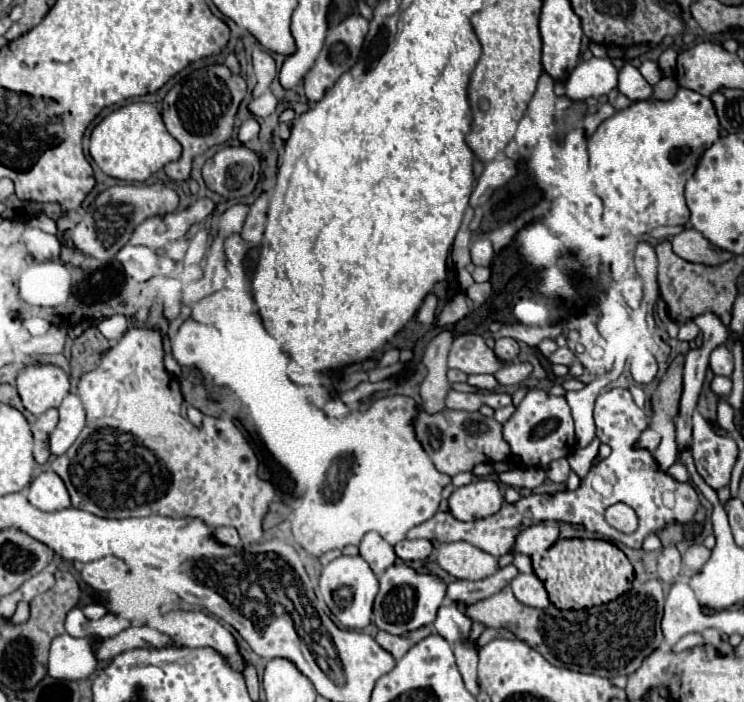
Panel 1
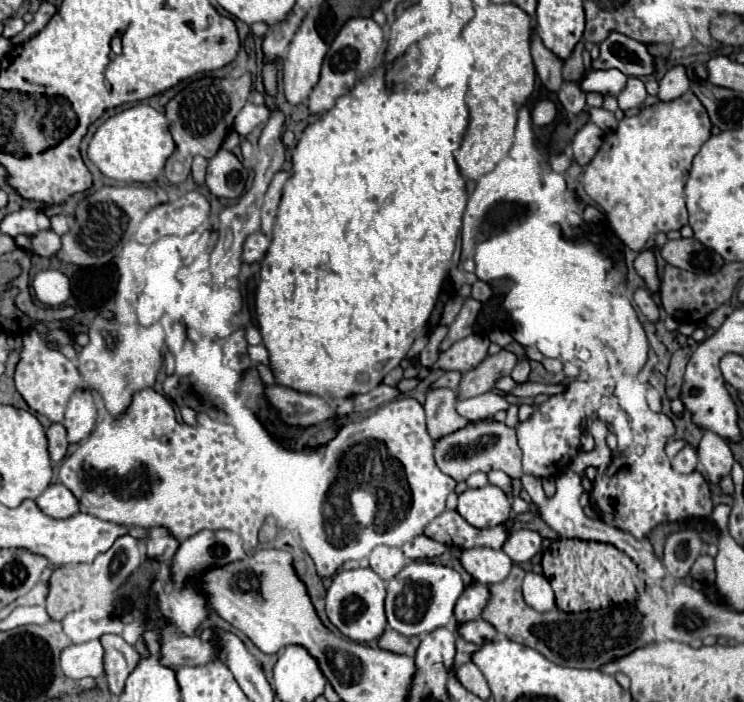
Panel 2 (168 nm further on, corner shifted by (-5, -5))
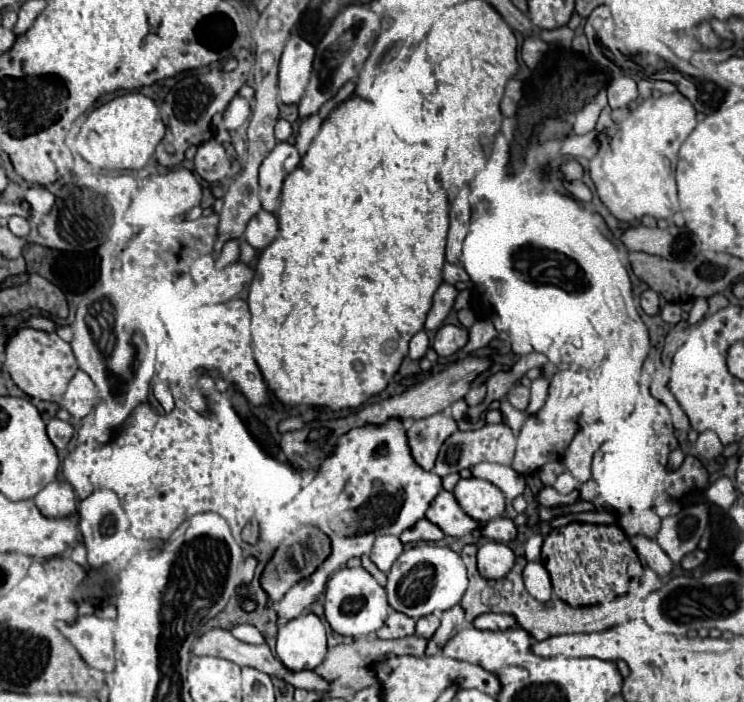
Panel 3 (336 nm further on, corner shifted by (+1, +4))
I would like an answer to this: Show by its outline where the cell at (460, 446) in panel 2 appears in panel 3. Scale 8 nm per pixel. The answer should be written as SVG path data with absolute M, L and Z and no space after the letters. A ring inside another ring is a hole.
M502 423L486 425L486 427L476 429L476 431L456 431L454 435L450 435L450 439L446 439L446 443L440 447L434 473L438 477L446 477L450 473L458 473L462 469L474 467L482 461L510 465L512 459L514 459L514 435L512 435L512 431Z

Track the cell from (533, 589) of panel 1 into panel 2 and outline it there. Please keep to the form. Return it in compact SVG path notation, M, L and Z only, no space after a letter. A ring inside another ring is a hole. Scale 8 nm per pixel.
M534 572L526 574L522 584L522 596L524 596L524 602L538 612L548 612L556 608L552 586L542 574L534 574Z

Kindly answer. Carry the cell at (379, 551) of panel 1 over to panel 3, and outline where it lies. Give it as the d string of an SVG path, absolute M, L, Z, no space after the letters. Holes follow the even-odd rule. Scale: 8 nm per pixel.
M380 535L370 551L370 559L374 561L374 565L388 573L392 563L398 559L398 555L404 551L404 545L400 543L400 539L396 535Z

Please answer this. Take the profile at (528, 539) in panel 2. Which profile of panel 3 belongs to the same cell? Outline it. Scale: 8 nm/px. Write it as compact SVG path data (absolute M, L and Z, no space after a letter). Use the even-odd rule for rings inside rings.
M498 517L498 519L492 519L486 525L480 525L478 529L474 529L472 535L474 537L486 537L486 539L492 539L492 541L508 543L508 541L512 541L516 537L516 527L514 527L512 519Z

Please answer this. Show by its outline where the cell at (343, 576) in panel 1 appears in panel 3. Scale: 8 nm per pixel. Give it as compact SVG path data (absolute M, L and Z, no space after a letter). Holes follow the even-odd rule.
M354 567L354 569L340 569L336 571L324 591L324 615L330 627L346 637L360 637L360 635L370 635L376 633L386 617L388 617L388 599L384 587L378 585L378 581L364 569L364 567Z

